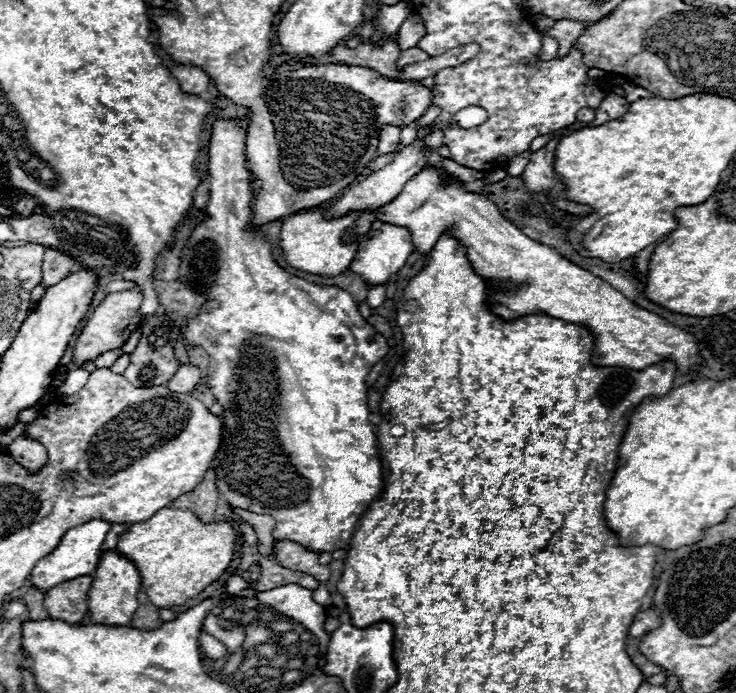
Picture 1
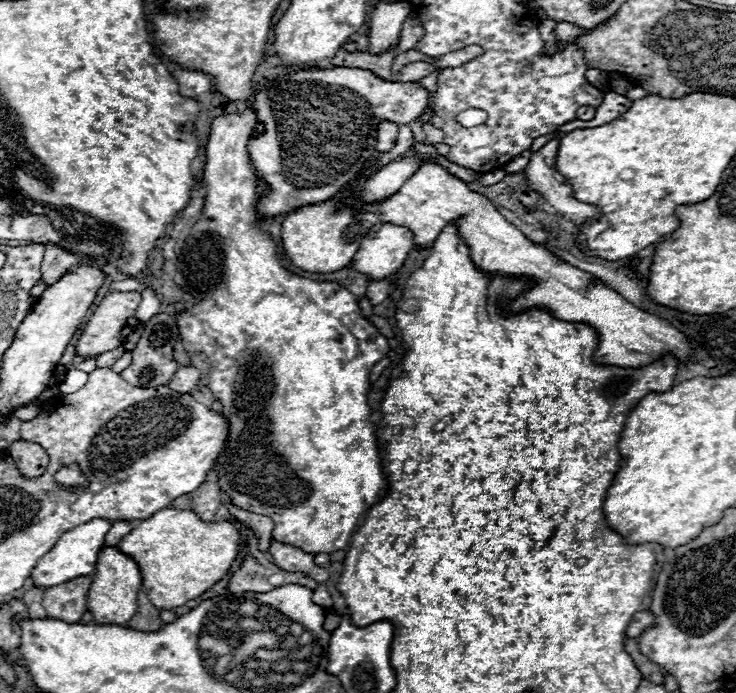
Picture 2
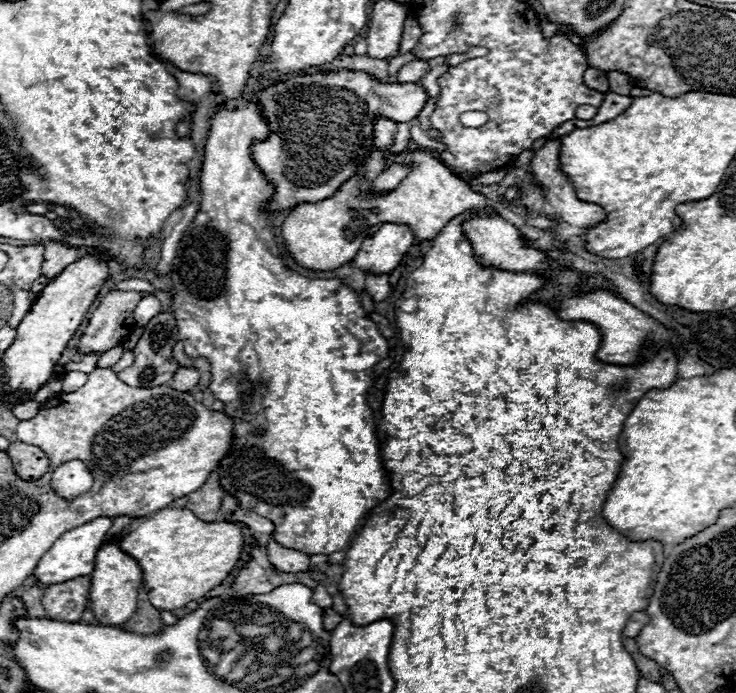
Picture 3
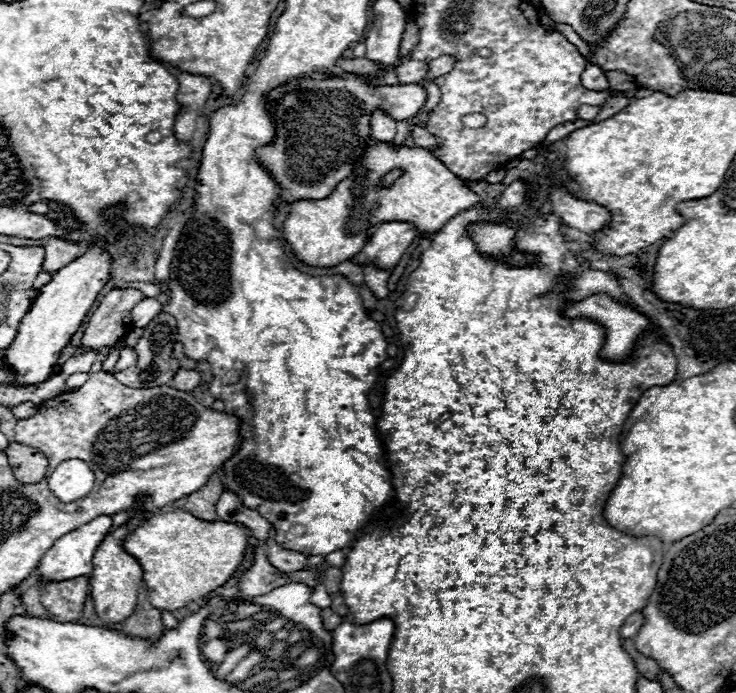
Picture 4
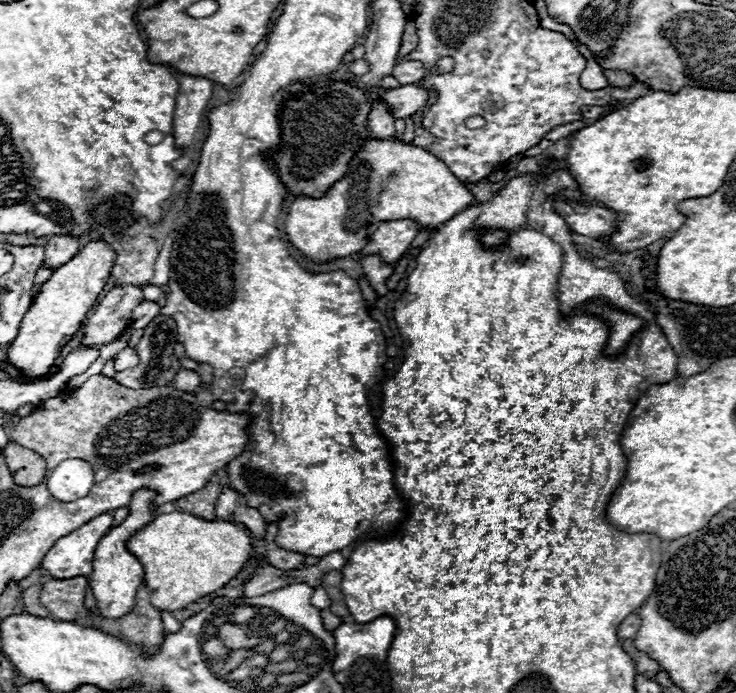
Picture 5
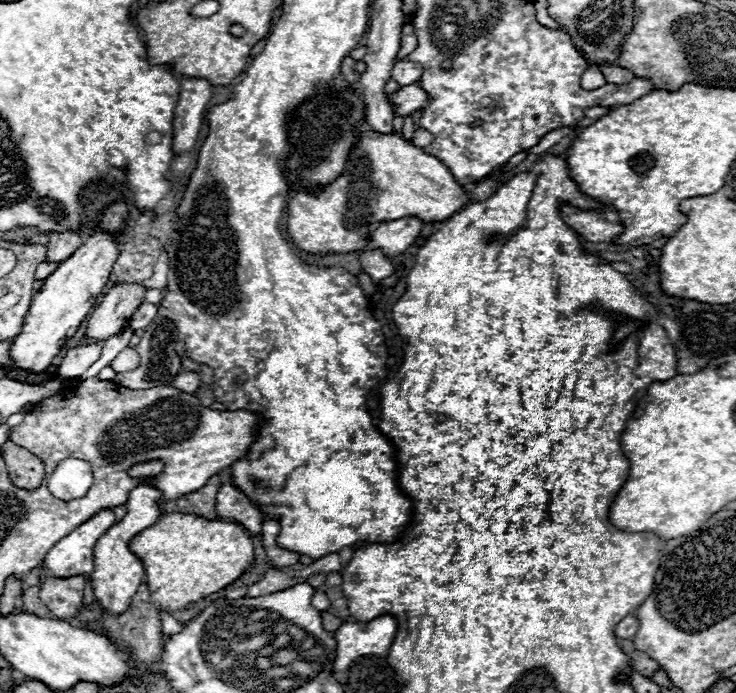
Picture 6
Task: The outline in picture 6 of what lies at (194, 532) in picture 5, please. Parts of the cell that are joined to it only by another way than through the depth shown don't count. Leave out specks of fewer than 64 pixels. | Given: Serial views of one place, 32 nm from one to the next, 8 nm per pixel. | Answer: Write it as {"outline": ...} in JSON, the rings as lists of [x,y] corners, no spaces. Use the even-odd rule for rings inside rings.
{"outline":[[[180,512],[164,514],[154,526],[142,530],[136,538],[132,538],[130,548],[146,566],[146,582],[150,588],[152,602],[168,612],[188,608],[194,602],[226,588],[254,564],[252,538],[242,524],[224,522],[224,520],[208,522],[206,518],[196,518],[194,514],[180,514]]]}

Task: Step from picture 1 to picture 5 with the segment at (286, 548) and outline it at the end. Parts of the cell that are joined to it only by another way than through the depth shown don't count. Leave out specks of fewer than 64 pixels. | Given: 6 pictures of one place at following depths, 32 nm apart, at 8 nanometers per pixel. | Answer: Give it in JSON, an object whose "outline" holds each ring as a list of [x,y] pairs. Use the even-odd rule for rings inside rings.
{"outline":[[[268,522],[268,528],[266,528],[266,536],[264,536],[264,546],[266,546],[266,560],[280,568],[280,570],[294,570],[302,564],[302,554],[298,552],[288,552],[284,548],[280,548],[276,544],[276,534],[278,534],[278,526],[274,522]]]}

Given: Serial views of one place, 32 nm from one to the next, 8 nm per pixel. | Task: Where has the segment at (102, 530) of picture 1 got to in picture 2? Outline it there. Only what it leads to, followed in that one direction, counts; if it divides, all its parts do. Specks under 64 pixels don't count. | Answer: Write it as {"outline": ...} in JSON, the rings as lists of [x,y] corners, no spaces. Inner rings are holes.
{"outline":[[[100,518],[100,520],[86,522],[82,526],[76,526],[70,532],[62,534],[60,540],[56,542],[56,546],[48,554],[44,554],[44,558],[40,558],[40,562],[32,570],[34,584],[36,586],[42,586],[42,588],[48,588],[48,586],[56,586],[56,584],[68,582],[72,578],[78,578],[78,576],[92,574],[94,568],[96,568],[98,552],[104,546],[104,536],[110,530],[110,526],[112,526],[110,520],[102,520]]]}

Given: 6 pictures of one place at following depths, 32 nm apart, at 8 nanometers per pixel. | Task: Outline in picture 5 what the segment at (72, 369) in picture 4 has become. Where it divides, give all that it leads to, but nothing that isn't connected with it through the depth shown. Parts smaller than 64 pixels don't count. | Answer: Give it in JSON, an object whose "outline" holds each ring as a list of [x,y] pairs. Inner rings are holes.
{"outline":[[[80,344],[76,350],[72,350],[66,360],[60,364],[60,370],[58,374],[62,374],[64,378],[72,378],[80,372],[86,372],[88,366],[100,356],[100,348],[96,346],[84,346]]]}

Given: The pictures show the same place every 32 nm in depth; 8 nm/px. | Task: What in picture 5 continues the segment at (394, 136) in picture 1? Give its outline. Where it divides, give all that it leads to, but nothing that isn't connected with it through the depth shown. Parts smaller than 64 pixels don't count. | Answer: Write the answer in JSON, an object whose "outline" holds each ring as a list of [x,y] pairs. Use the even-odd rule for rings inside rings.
{"outline":[[[372,100],[372,108],[368,114],[368,126],[370,126],[370,132],[378,138],[386,138],[386,136],[396,134],[394,118],[382,100]]]}

